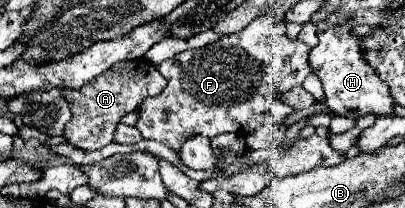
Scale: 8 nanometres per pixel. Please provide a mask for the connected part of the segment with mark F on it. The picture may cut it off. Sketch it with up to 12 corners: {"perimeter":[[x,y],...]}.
{"perimeter":[[285,22],[175,54],[135,128],[179,152],[191,136],[279,122],[311,72]]}

